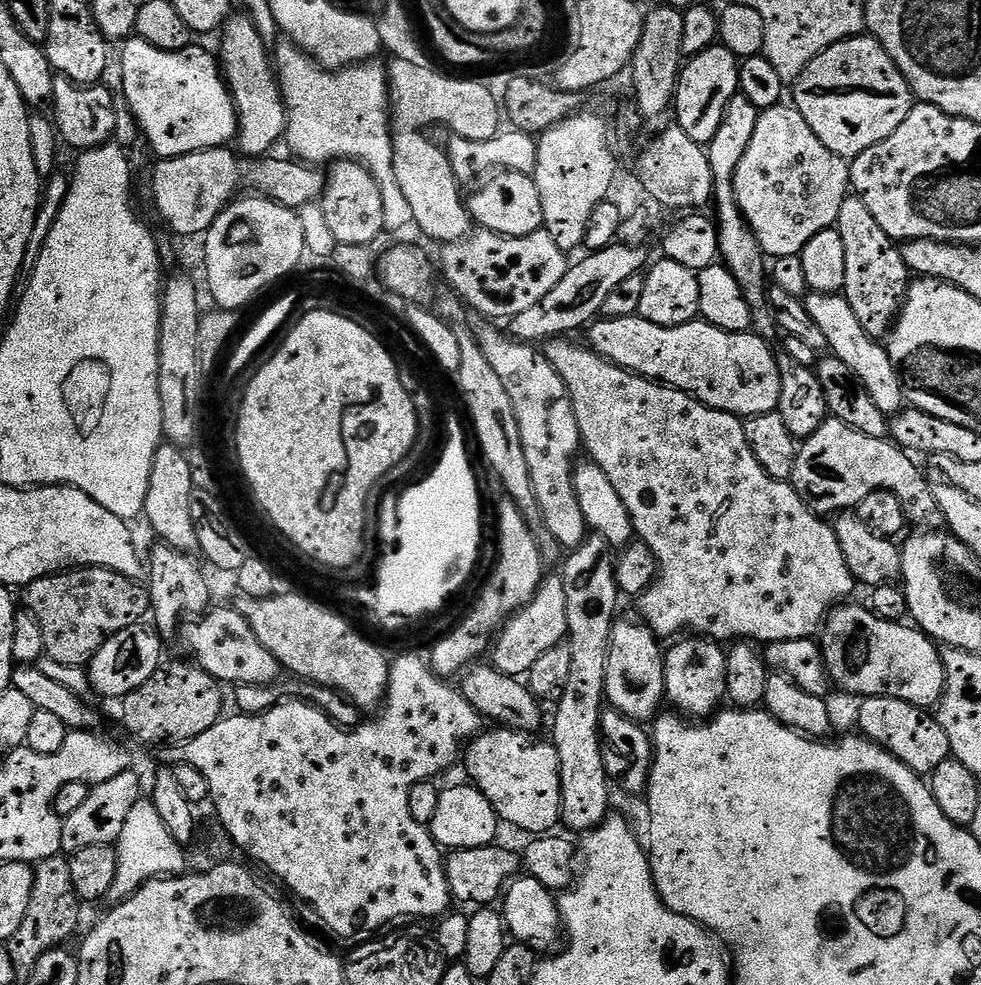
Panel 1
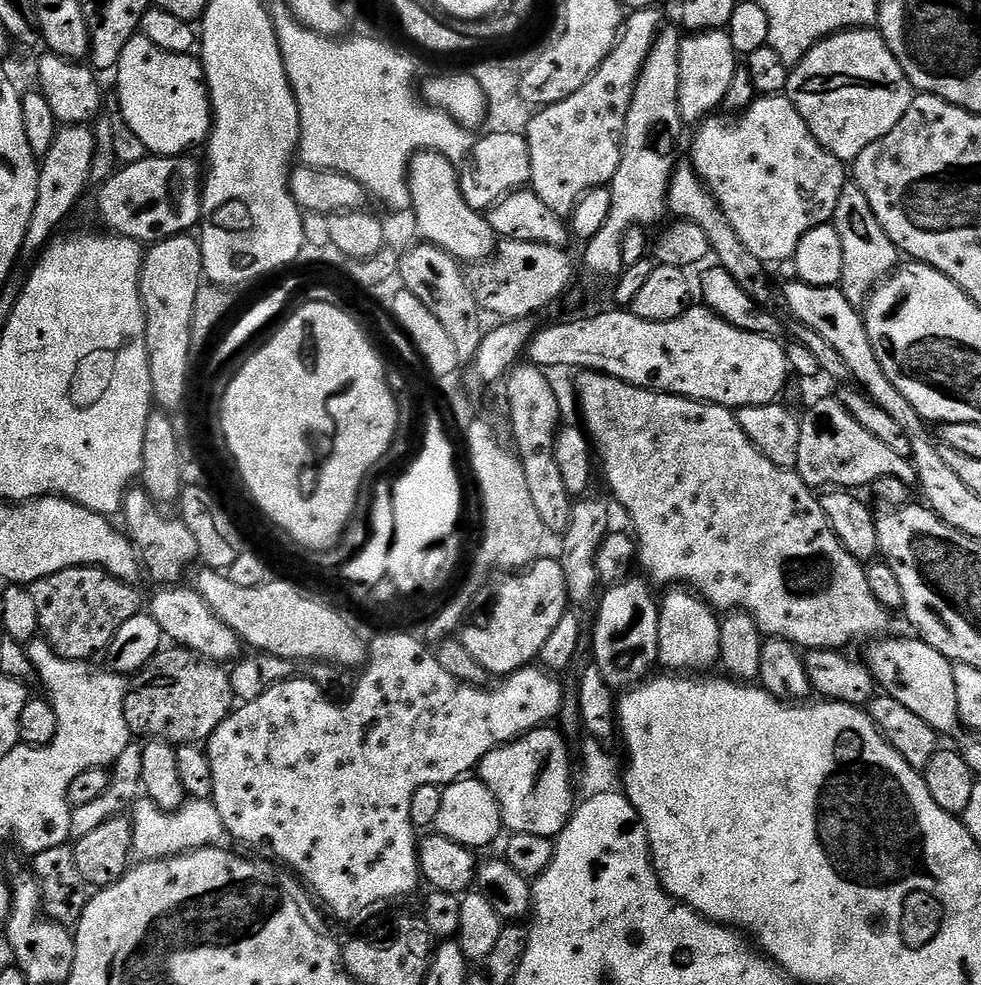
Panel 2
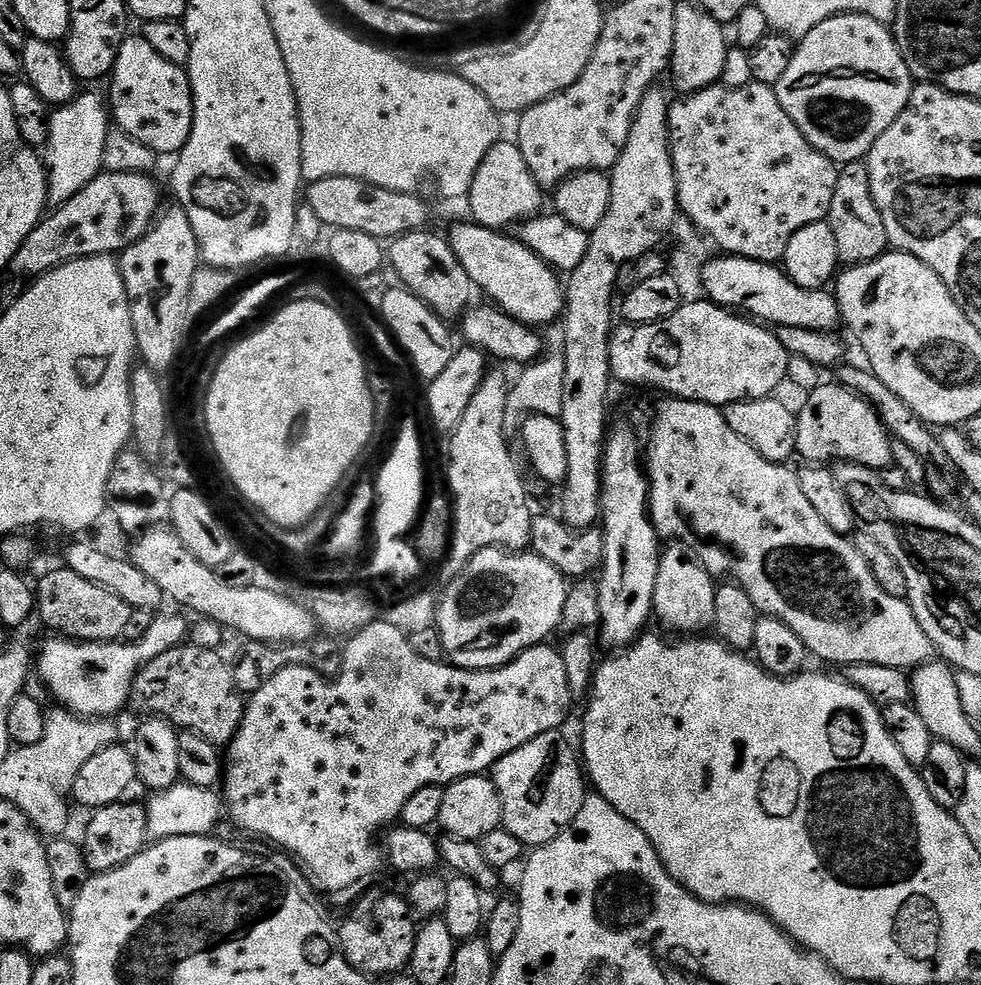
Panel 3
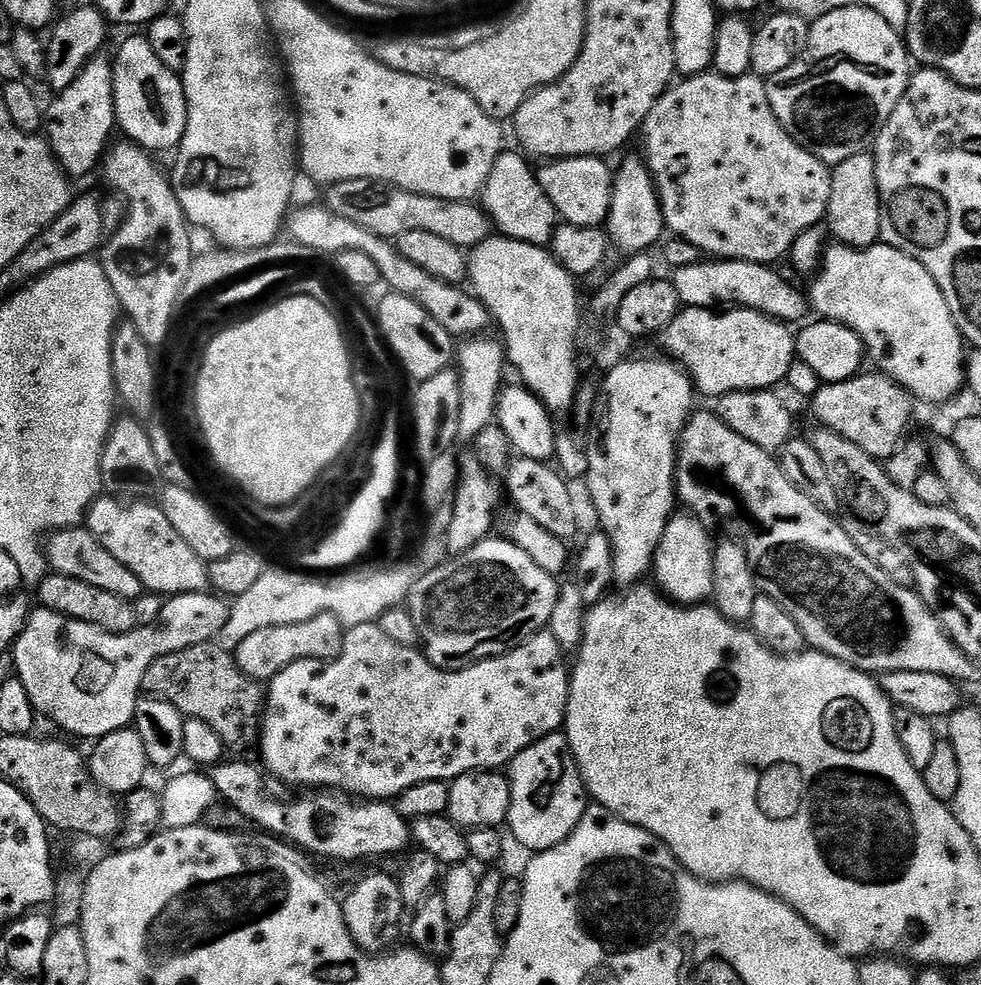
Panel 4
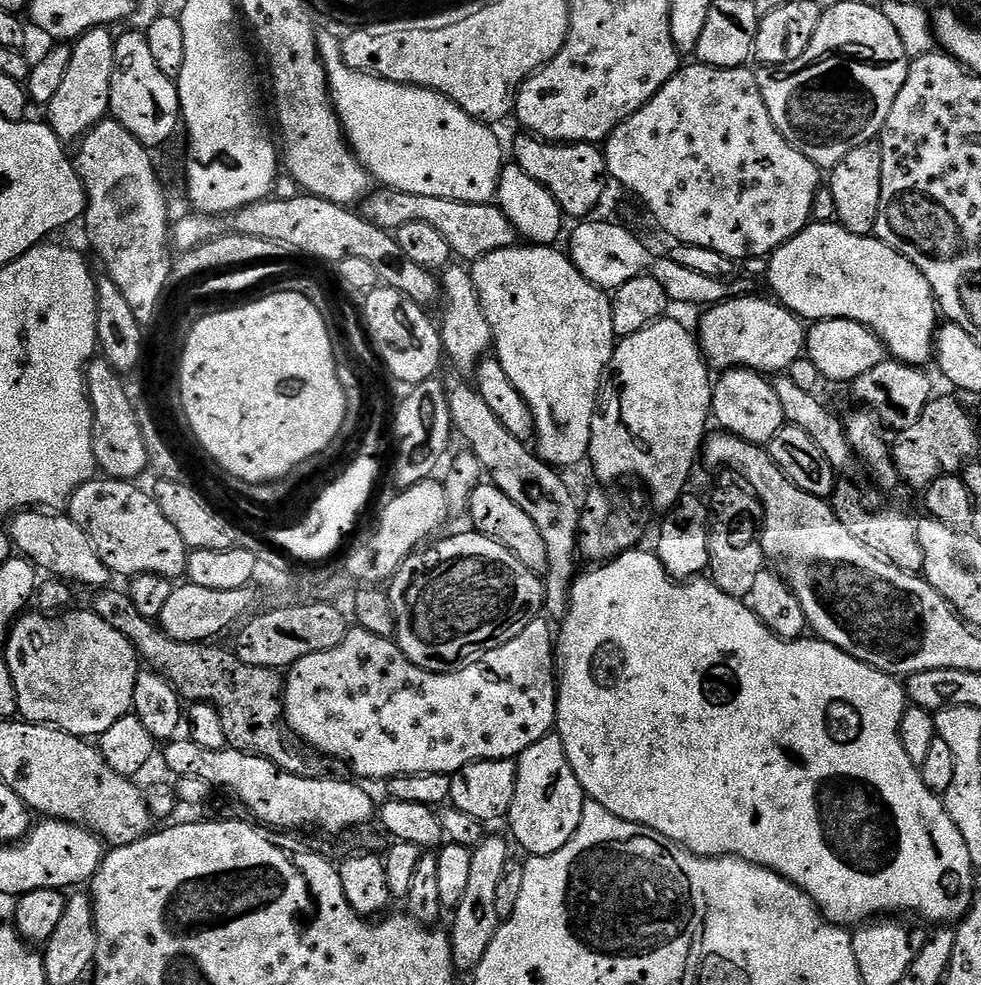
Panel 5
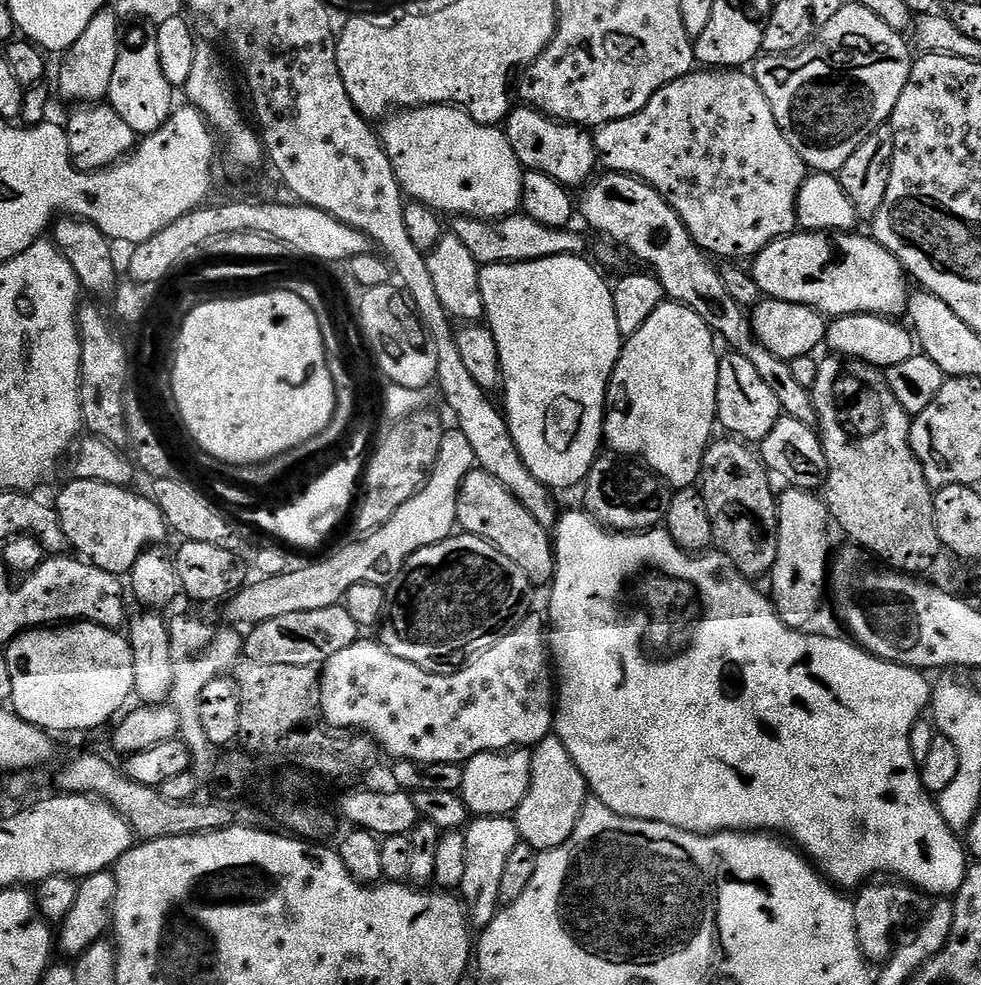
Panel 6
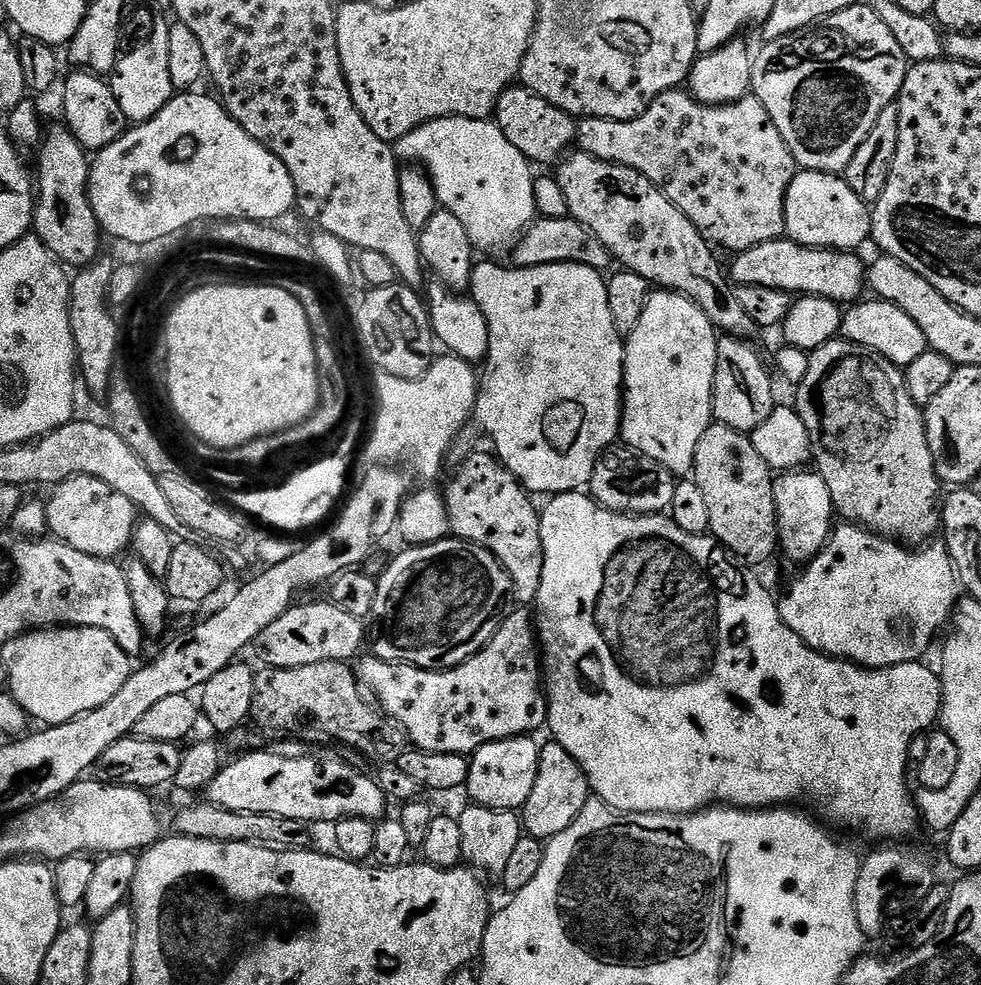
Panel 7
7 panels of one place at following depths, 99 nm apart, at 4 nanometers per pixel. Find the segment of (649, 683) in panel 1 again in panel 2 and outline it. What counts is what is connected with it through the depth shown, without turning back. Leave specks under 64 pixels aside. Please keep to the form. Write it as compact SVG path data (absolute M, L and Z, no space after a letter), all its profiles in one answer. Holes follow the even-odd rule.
M629 578L620 584L611 585L604 597L601 595L600 609L596 612L596 626L594 628L594 640L592 642L592 652L594 663L598 670L602 670L602 678L614 690L631 690L637 684L649 679L652 667L657 667L660 659L658 650L658 618L660 617L660 606L657 597L652 597L653 589L649 587L643 579Z

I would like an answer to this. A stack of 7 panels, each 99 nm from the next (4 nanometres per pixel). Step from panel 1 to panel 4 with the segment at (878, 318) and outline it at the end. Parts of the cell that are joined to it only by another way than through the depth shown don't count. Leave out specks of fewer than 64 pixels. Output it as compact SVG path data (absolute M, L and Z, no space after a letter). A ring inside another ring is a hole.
M871 151L859 152L831 169L830 202L826 228L831 239L847 248L869 248L881 243L882 206L878 194L878 174Z

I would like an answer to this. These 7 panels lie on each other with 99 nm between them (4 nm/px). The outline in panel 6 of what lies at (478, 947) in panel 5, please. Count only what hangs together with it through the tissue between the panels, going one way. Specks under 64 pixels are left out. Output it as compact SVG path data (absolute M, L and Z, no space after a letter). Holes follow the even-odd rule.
M478 816L463 829L466 838L466 874L458 889L467 911L471 927L476 930L487 928L501 907L498 886L502 882L506 862L514 846L522 843L515 819L506 816Z

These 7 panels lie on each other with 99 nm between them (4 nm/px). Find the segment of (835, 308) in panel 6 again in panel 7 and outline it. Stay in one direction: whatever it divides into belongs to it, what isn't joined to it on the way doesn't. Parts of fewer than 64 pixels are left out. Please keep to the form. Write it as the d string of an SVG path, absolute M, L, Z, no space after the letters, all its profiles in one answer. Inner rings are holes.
M781 238L754 246L739 253L730 268L730 280L733 285L766 286L777 288L789 294L821 296L835 300L844 306L861 299L866 288L866 264L851 251L836 251L834 248L808 248L794 241Z

